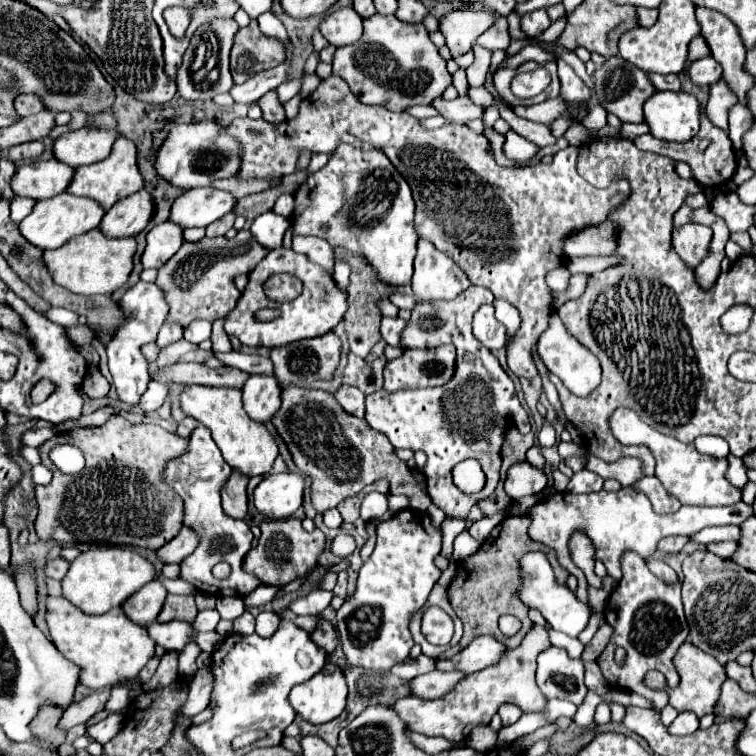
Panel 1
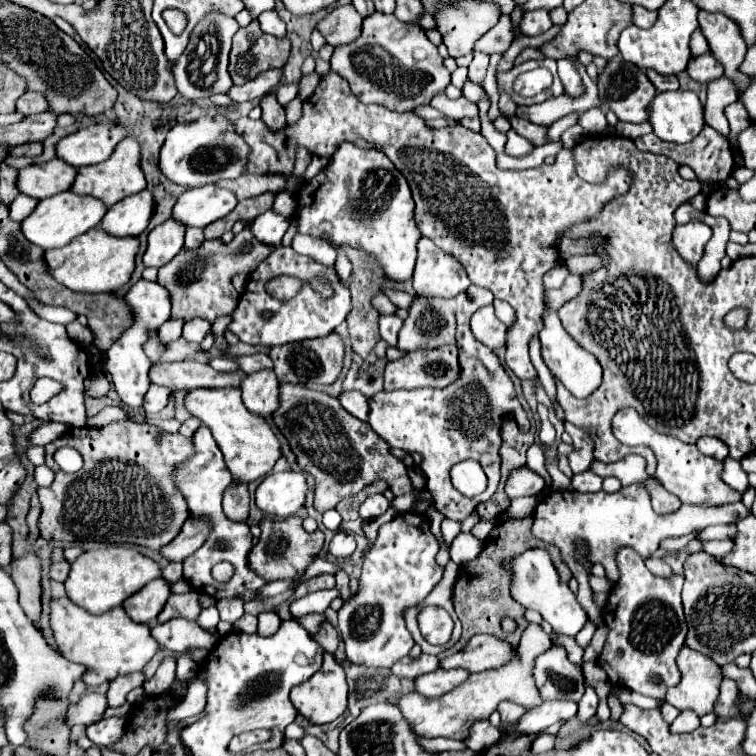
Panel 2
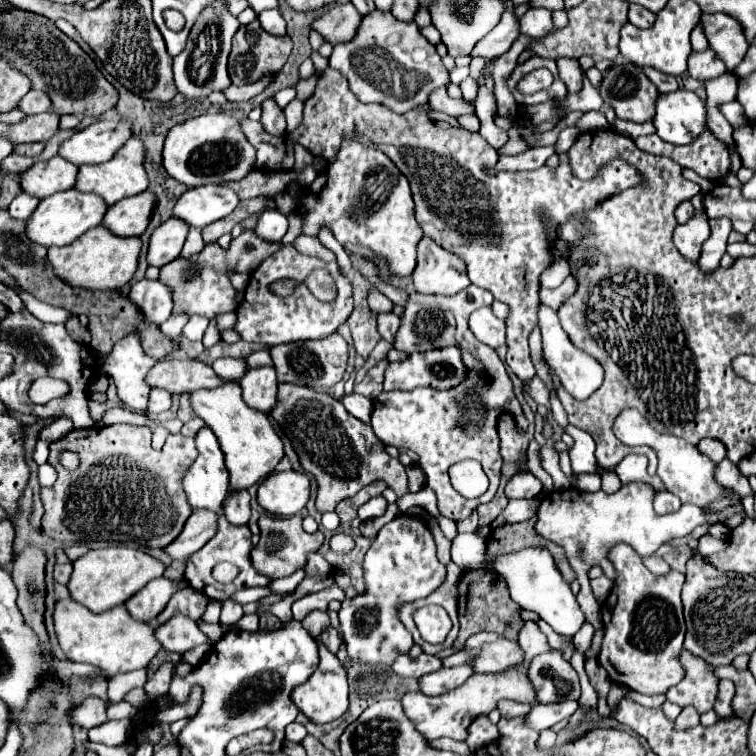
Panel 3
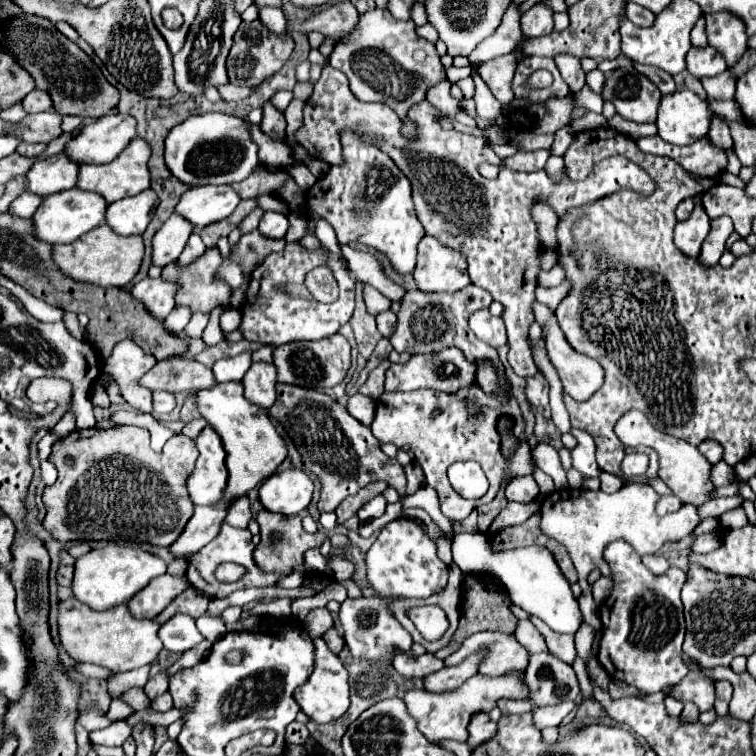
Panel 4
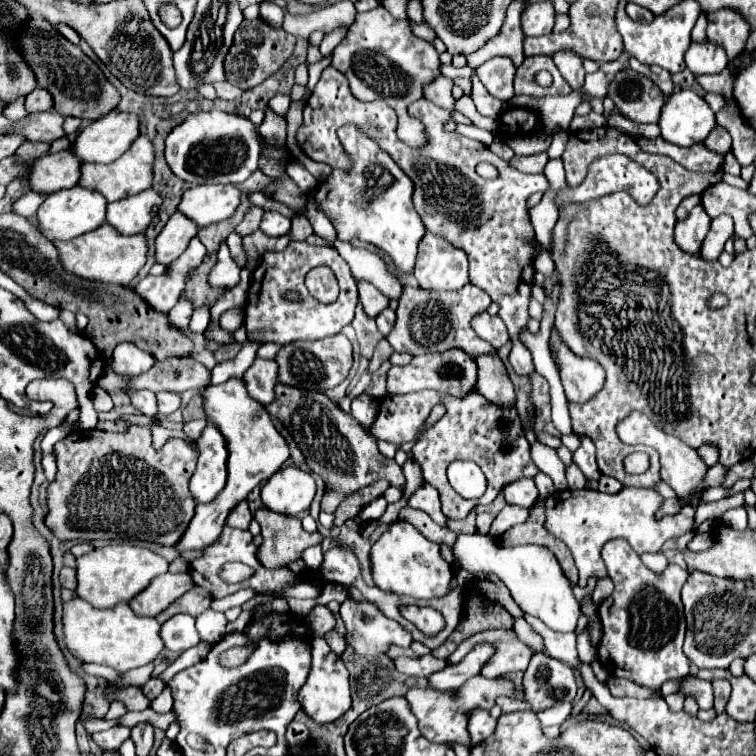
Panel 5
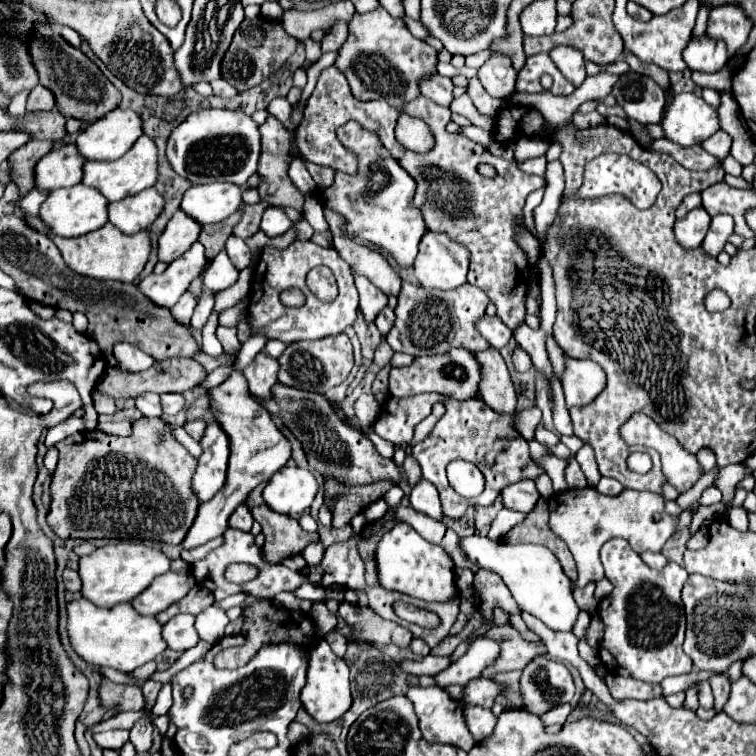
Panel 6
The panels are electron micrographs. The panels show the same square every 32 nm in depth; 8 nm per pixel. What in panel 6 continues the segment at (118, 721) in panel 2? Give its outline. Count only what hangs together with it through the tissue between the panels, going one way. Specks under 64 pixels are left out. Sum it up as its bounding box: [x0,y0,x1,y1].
[94,730,130,750]

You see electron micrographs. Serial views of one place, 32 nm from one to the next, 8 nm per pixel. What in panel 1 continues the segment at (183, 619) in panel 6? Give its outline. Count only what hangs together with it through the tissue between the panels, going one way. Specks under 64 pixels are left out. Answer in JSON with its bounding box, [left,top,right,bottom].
[146,620,224,652]

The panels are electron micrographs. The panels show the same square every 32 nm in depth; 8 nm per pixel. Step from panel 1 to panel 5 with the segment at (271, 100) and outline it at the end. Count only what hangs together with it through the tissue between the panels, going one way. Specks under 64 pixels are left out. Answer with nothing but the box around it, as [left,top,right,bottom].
[258,108,286,146]

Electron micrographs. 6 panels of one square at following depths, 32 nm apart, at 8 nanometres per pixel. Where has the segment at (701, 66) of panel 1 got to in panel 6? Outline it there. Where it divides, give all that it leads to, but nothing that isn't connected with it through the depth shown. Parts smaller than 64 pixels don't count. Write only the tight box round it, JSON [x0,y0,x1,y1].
[684,36,728,72]

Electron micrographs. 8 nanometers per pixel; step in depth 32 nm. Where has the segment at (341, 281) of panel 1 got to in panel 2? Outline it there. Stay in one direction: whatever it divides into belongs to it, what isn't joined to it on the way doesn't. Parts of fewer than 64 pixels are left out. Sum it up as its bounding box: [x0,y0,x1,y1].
[334,246,352,284]

